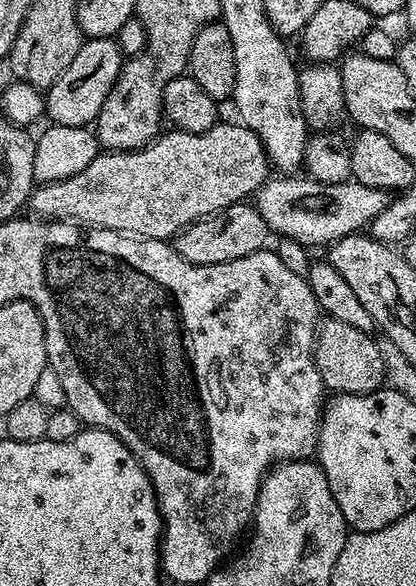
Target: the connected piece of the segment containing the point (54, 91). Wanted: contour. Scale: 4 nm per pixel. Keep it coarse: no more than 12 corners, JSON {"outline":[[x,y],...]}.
{"outline":[[116,38],[85,39],[44,92],[50,124],[96,124],[121,72]]}

